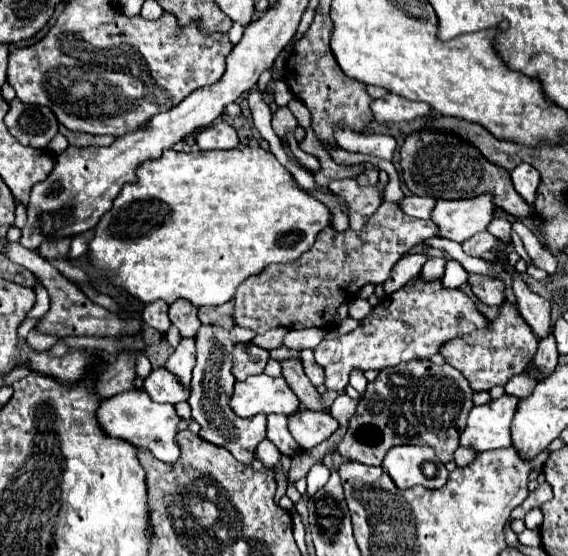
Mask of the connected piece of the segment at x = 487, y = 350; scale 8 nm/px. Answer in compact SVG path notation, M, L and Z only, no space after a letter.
M506 301L500 309L500 317L492 321L488 331L474 331L472 335L464 335L464 339L454 339L452 343L446 343L440 353L468 379L474 391L490 391L494 385L504 385L512 375L522 373L524 359L536 353L538 343L526 321L518 315L516 307Z

